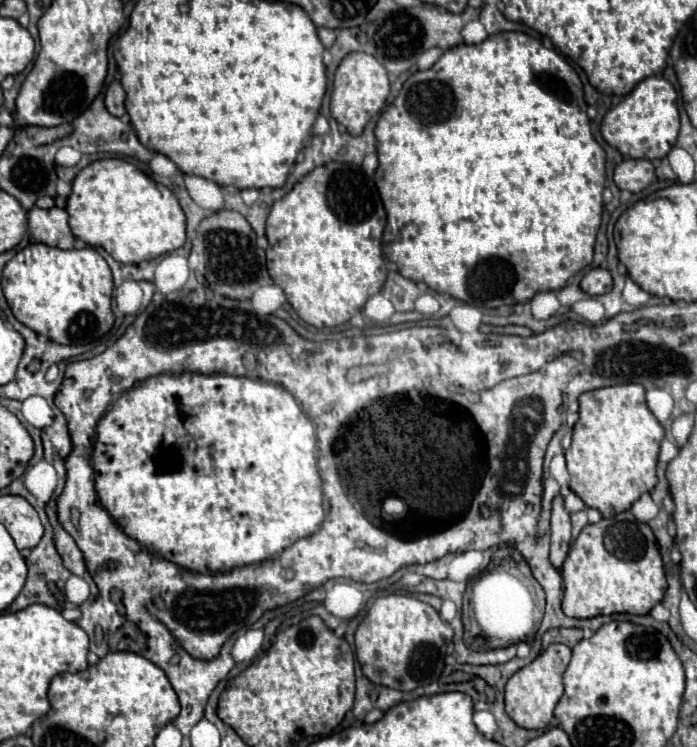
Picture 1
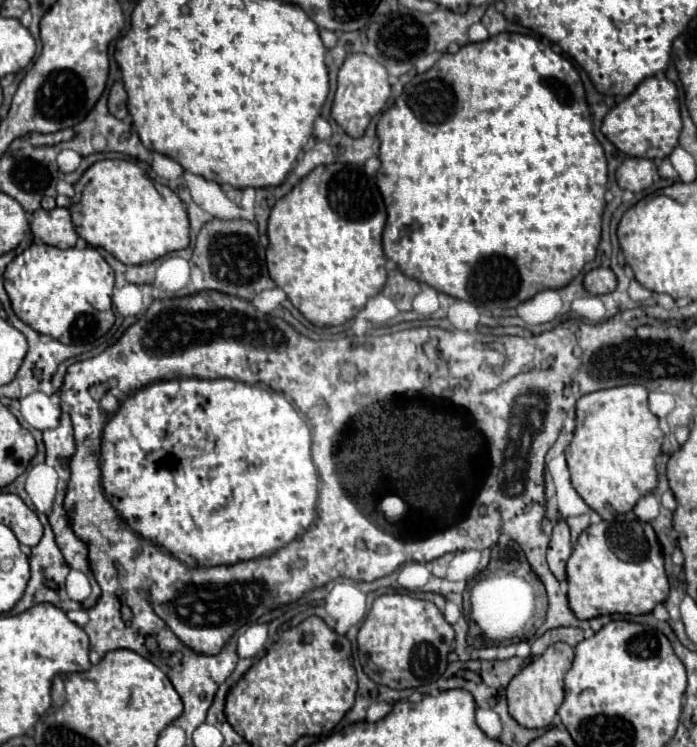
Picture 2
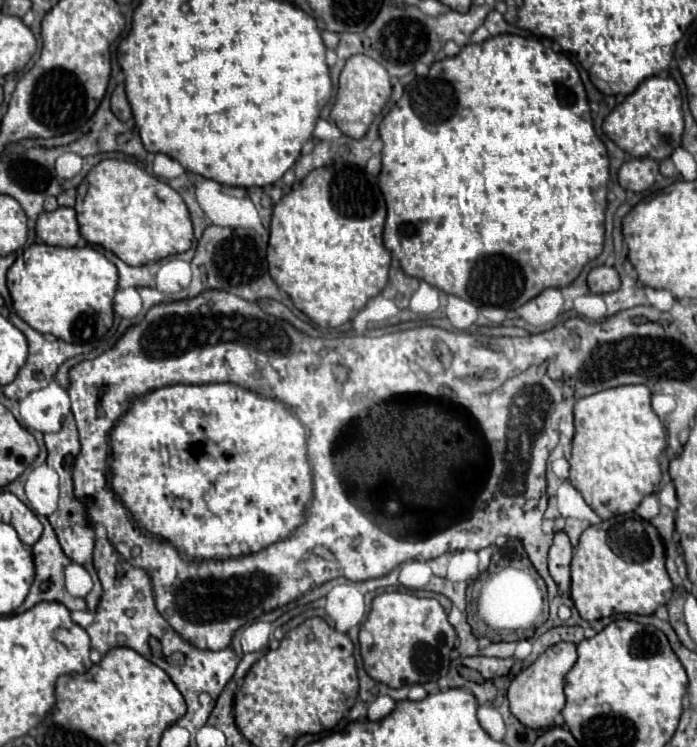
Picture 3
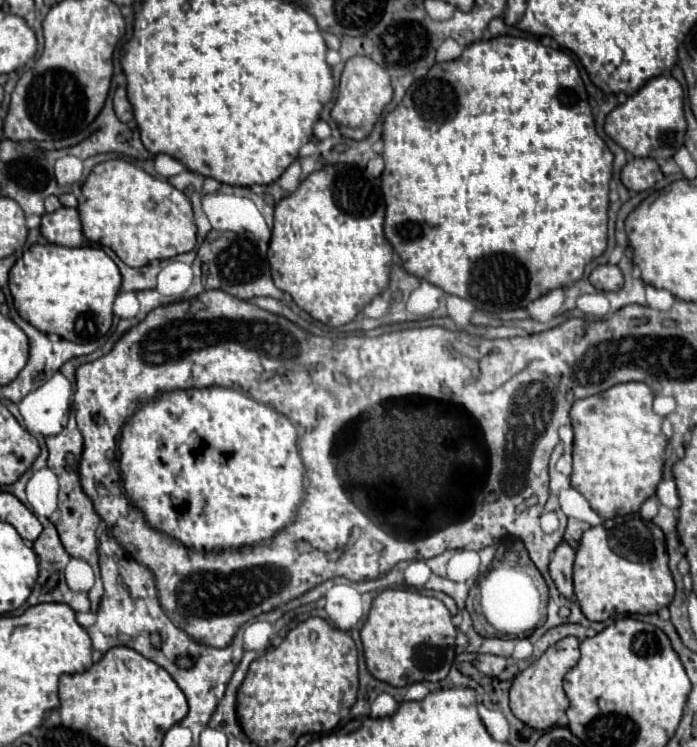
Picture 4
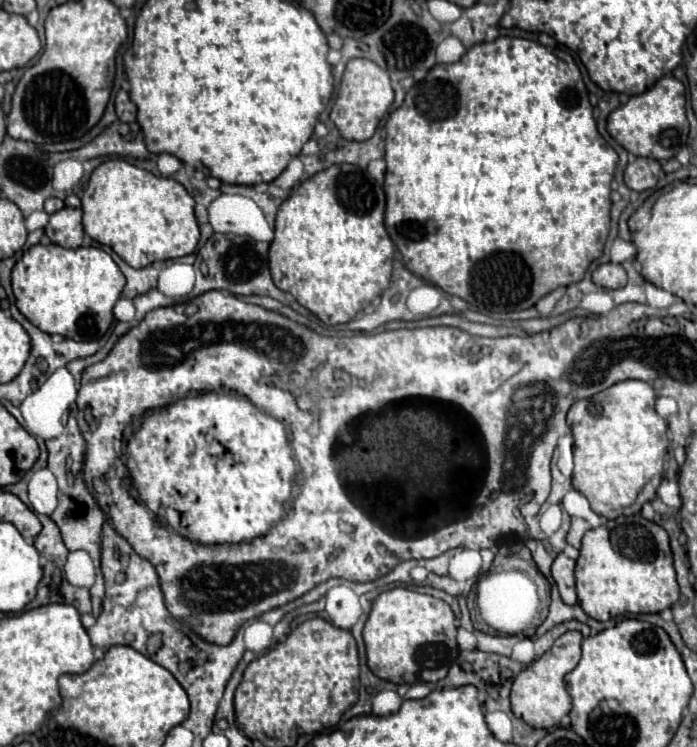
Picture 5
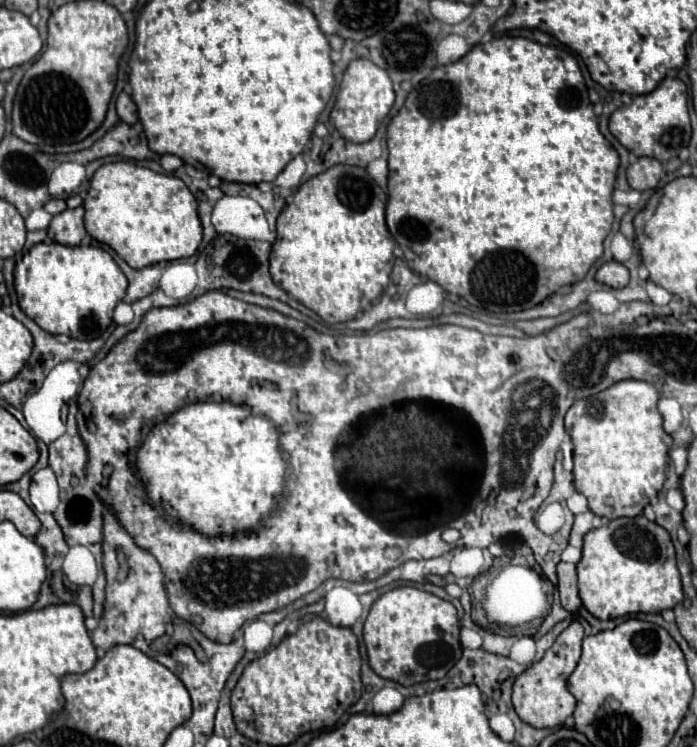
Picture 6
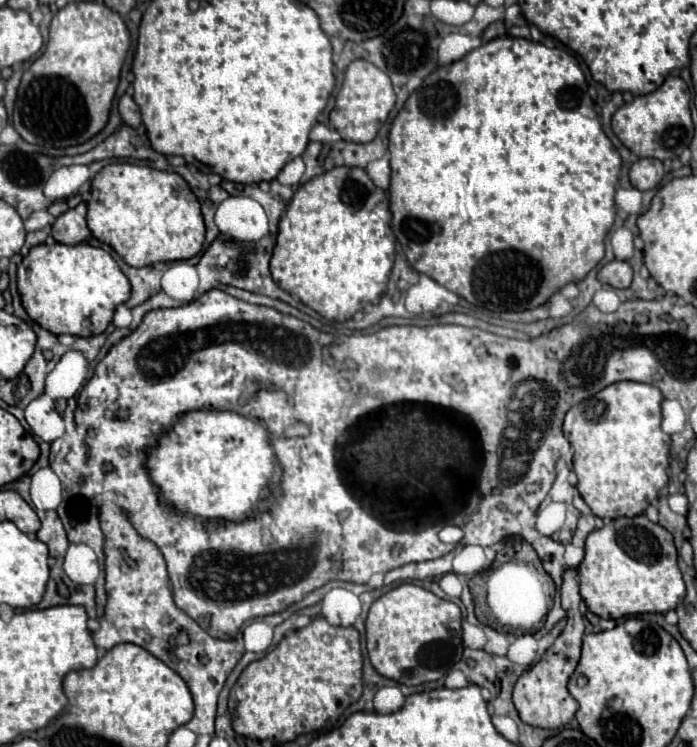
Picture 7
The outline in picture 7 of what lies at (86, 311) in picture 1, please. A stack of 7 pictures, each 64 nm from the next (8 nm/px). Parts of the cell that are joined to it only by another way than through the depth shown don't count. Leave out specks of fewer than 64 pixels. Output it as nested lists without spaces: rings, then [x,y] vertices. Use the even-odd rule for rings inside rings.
[[[38,244],[18,264],[18,292],[22,280],[22,306],[28,316],[52,334],[88,338],[102,334],[112,322],[118,304],[130,296],[130,282],[116,260],[90,244]]]

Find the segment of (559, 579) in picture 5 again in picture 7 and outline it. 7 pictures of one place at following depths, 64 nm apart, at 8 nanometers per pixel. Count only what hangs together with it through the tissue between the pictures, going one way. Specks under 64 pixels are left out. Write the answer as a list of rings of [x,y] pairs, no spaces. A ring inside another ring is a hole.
[[[568,568],[564,572],[560,594],[562,594],[562,608],[568,612],[568,624],[562,630],[562,634],[556,638],[556,642],[542,654],[540,662],[534,664],[530,670],[526,670],[518,678],[514,686],[514,696],[512,696],[514,706],[526,724],[532,724],[536,728],[550,728],[550,730],[566,726],[578,710],[578,702],[572,698],[572,694],[566,688],[580,660],[580,648],[582,648],[582,636],[584,636],[584,622],[578,610],[582,598],[578,594],[578,574],[574,568]]]

